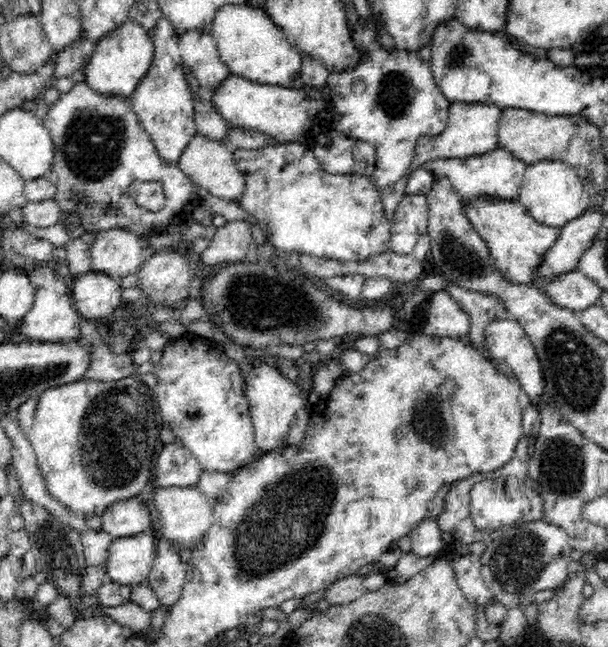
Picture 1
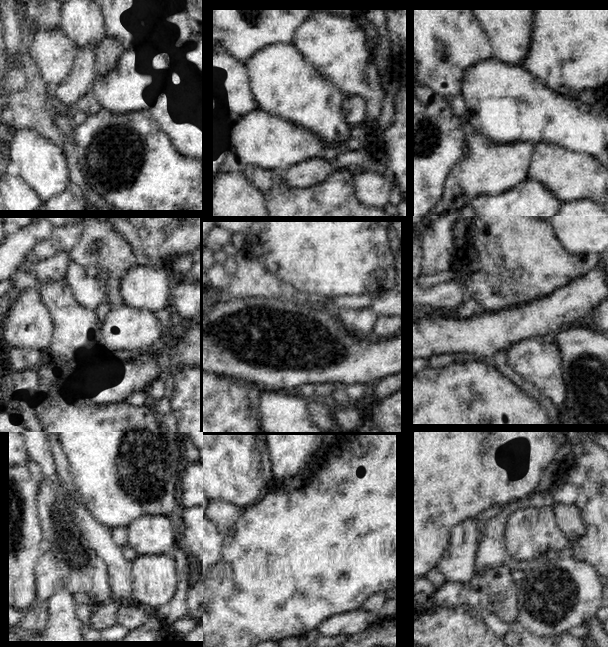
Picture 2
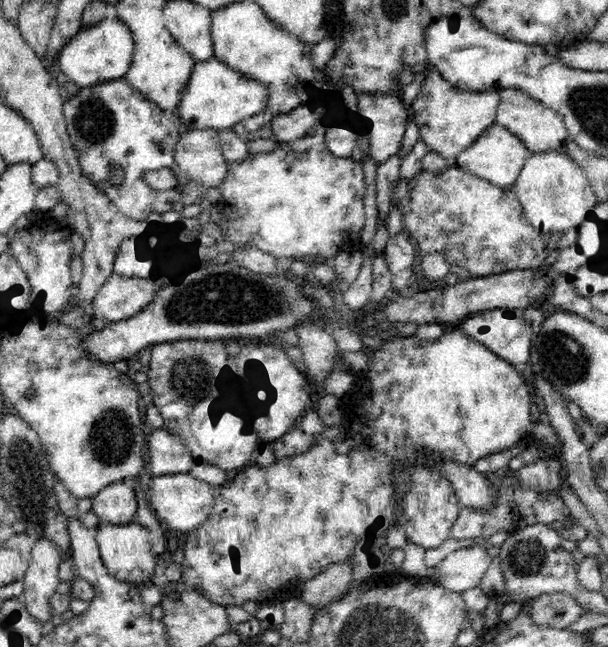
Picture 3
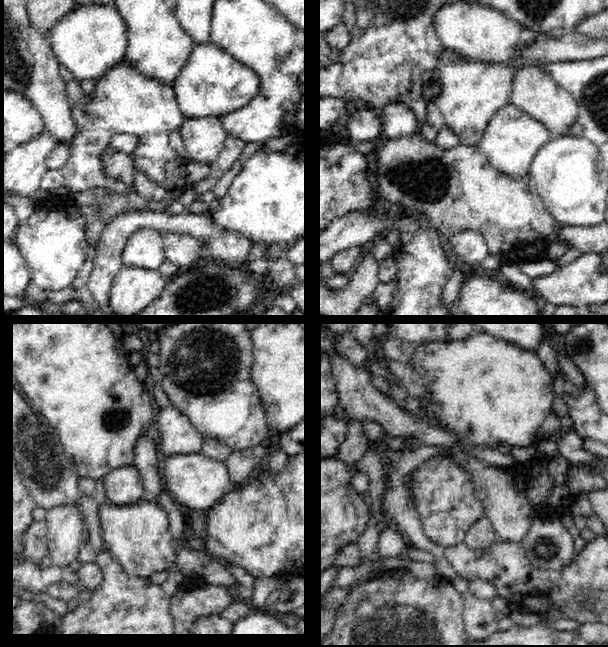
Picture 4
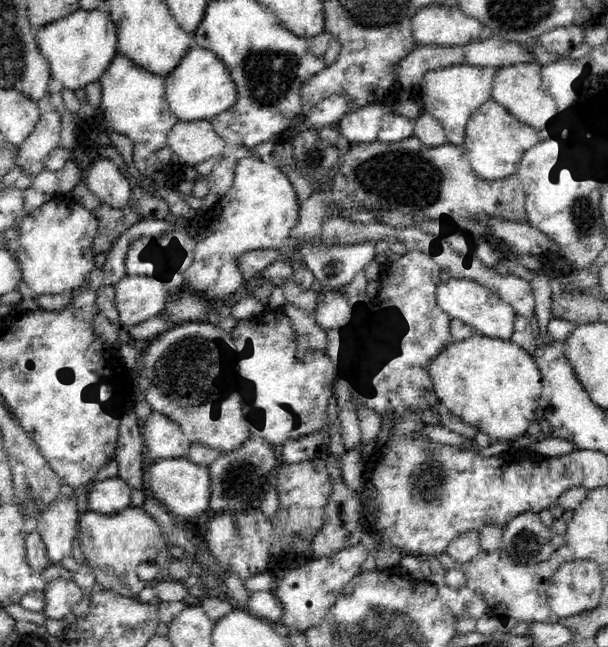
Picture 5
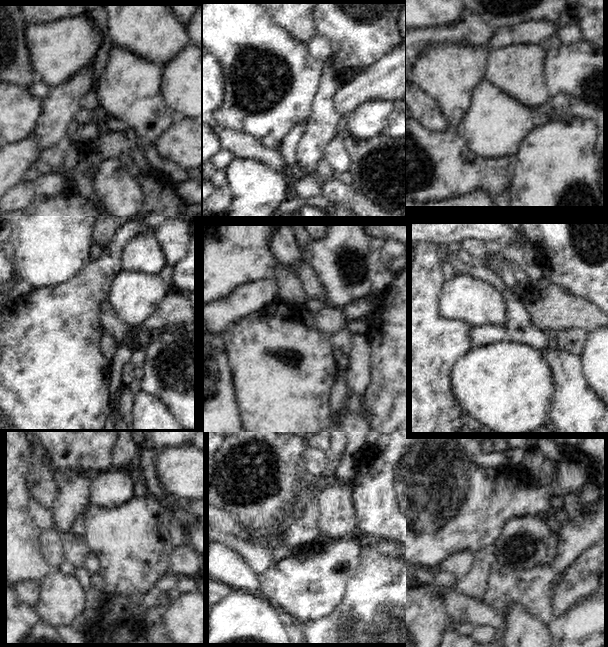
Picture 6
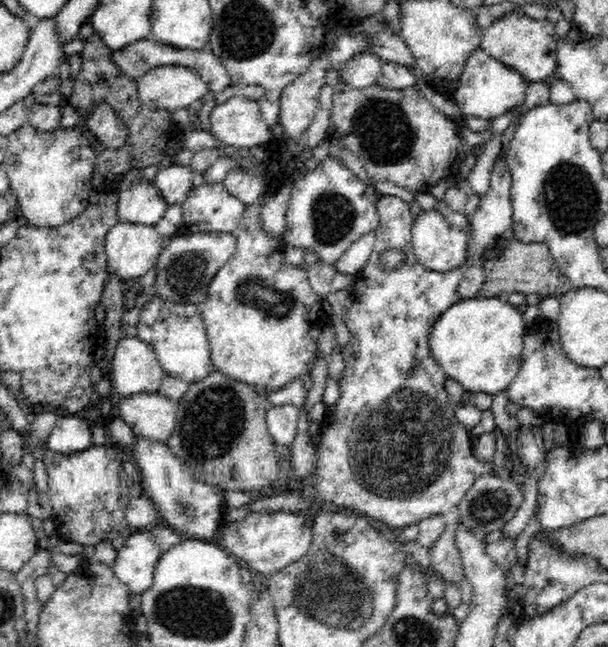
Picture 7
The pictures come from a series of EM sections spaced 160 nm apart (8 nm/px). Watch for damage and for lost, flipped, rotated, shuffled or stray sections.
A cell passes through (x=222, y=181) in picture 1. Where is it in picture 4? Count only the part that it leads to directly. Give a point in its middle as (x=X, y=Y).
(x=206, y=136)

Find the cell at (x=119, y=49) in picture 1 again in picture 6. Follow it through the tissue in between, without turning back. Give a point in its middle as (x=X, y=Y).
(x=58, y=50)

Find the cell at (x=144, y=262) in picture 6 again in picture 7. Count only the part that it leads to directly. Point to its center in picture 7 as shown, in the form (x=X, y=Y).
(x=142, y=204)

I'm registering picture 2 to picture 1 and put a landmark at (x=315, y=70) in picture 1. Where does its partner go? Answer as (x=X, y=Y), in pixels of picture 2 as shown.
(x=350, y=112)

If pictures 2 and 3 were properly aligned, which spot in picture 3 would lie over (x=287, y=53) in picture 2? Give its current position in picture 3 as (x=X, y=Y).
(x=251, y=12)

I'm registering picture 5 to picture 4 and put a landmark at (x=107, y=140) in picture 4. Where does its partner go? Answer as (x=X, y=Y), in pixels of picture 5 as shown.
(x=103, y=149)

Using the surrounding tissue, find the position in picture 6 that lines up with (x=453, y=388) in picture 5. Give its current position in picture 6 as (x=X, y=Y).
(x=459, y=396)

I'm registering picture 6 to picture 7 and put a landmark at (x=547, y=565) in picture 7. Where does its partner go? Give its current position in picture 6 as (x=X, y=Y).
(x=581, y=598)

